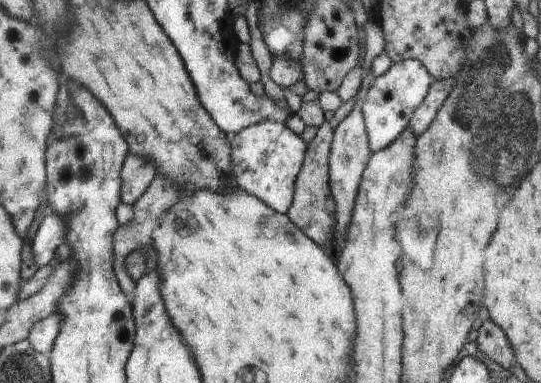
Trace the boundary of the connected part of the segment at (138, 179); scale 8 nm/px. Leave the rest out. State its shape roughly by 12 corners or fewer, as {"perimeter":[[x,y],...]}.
{"perimeter":[[131,153],[123,168],[125,203],[136,205],[157,175],[156,165]]}

